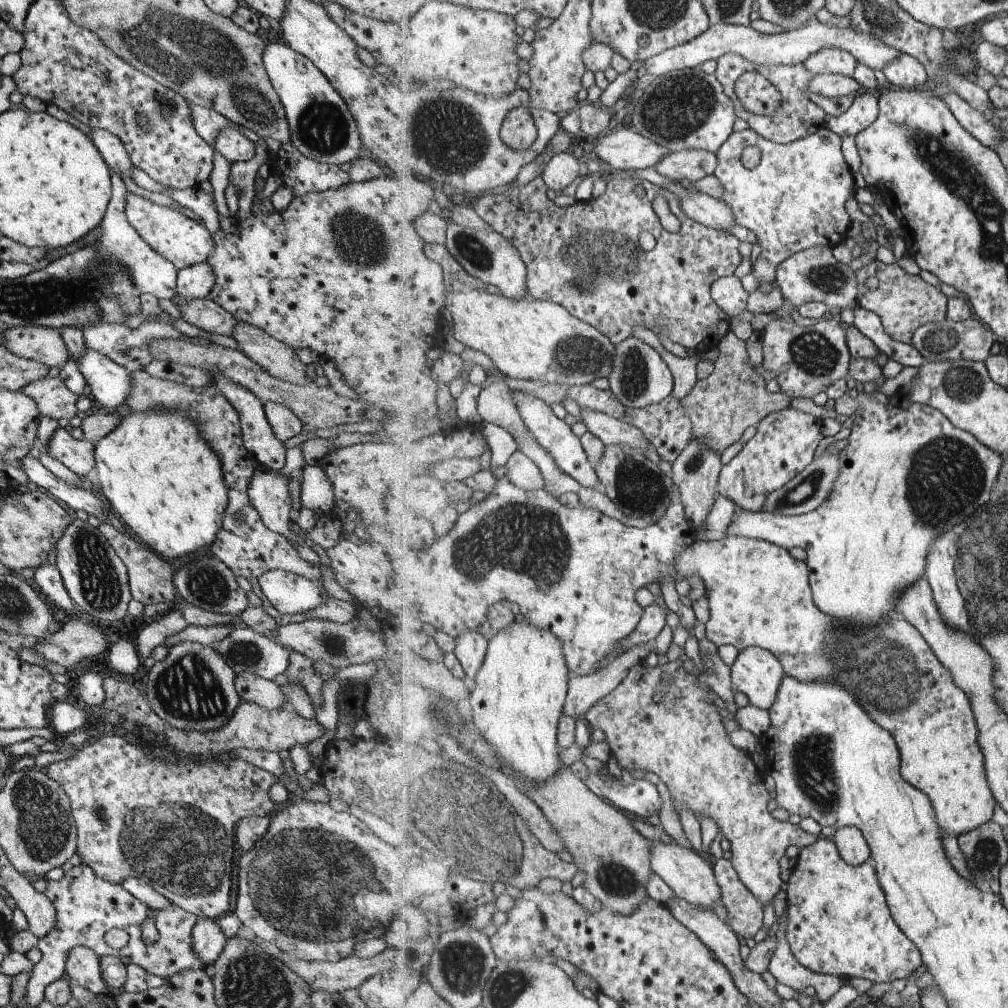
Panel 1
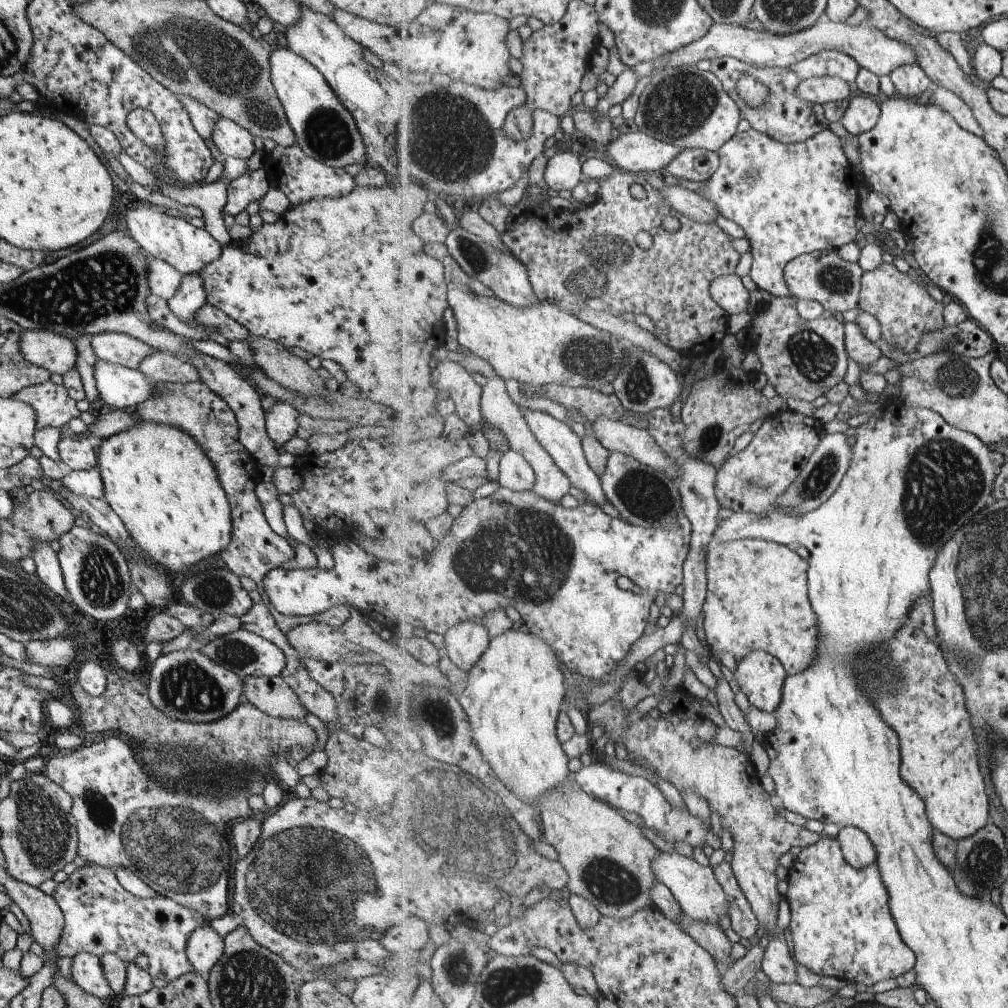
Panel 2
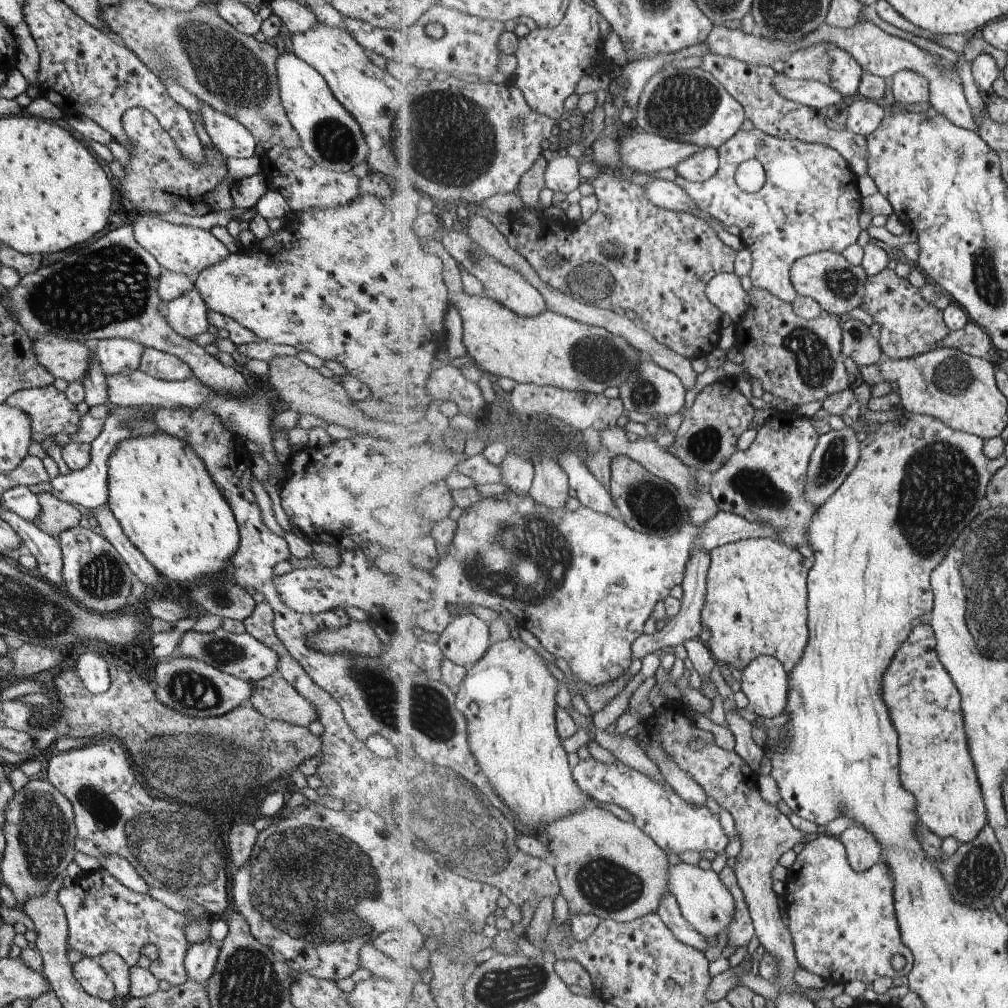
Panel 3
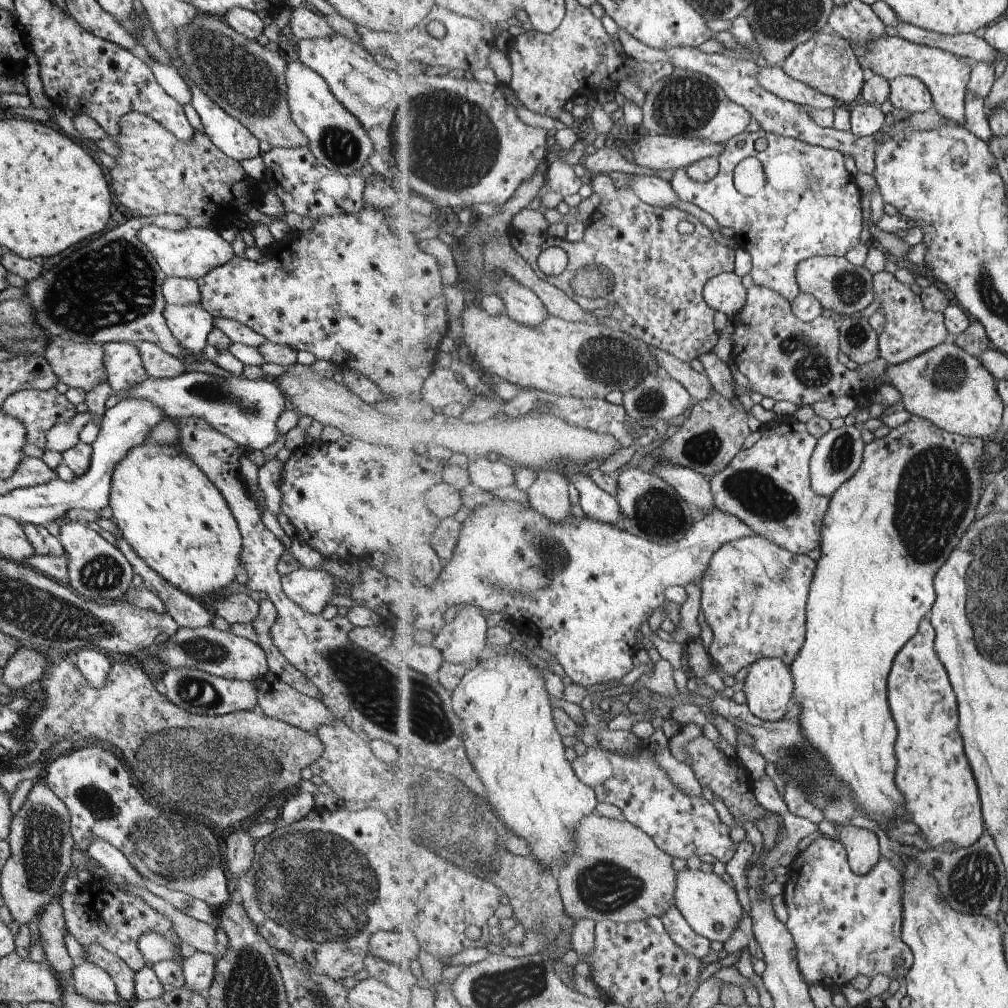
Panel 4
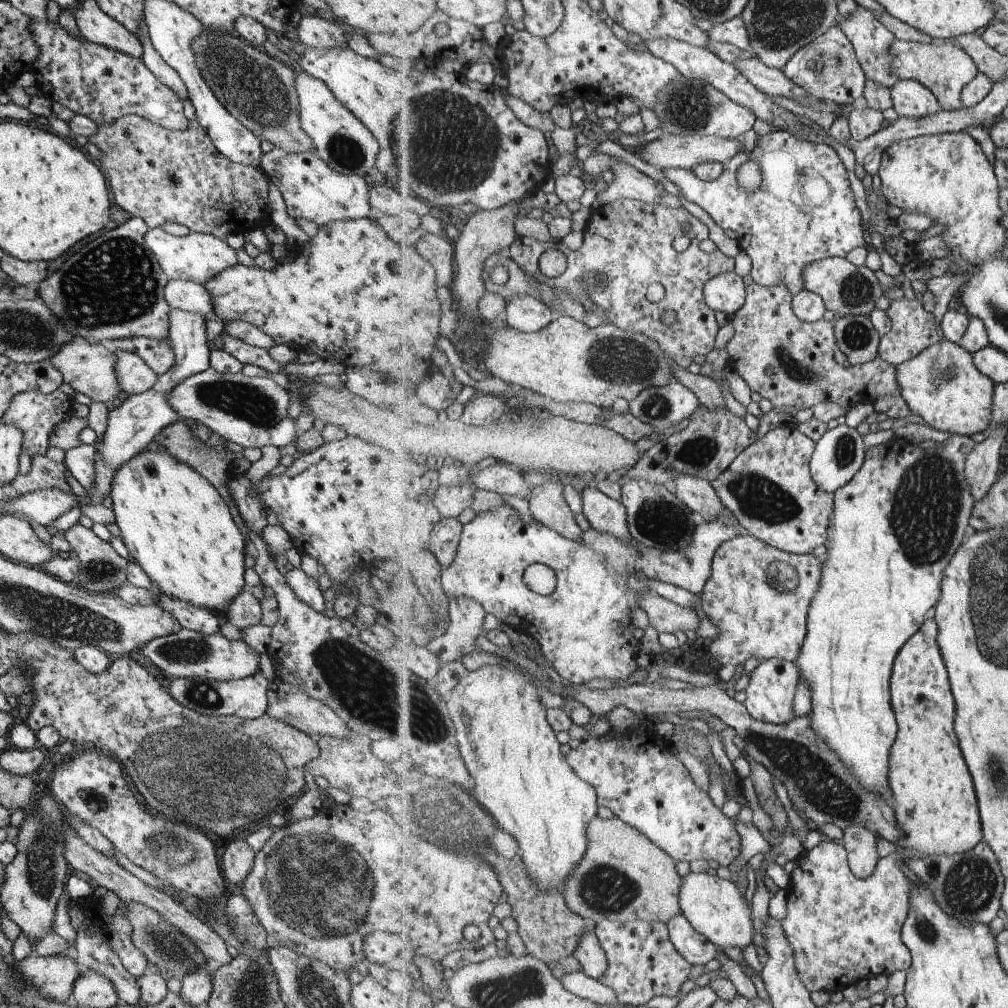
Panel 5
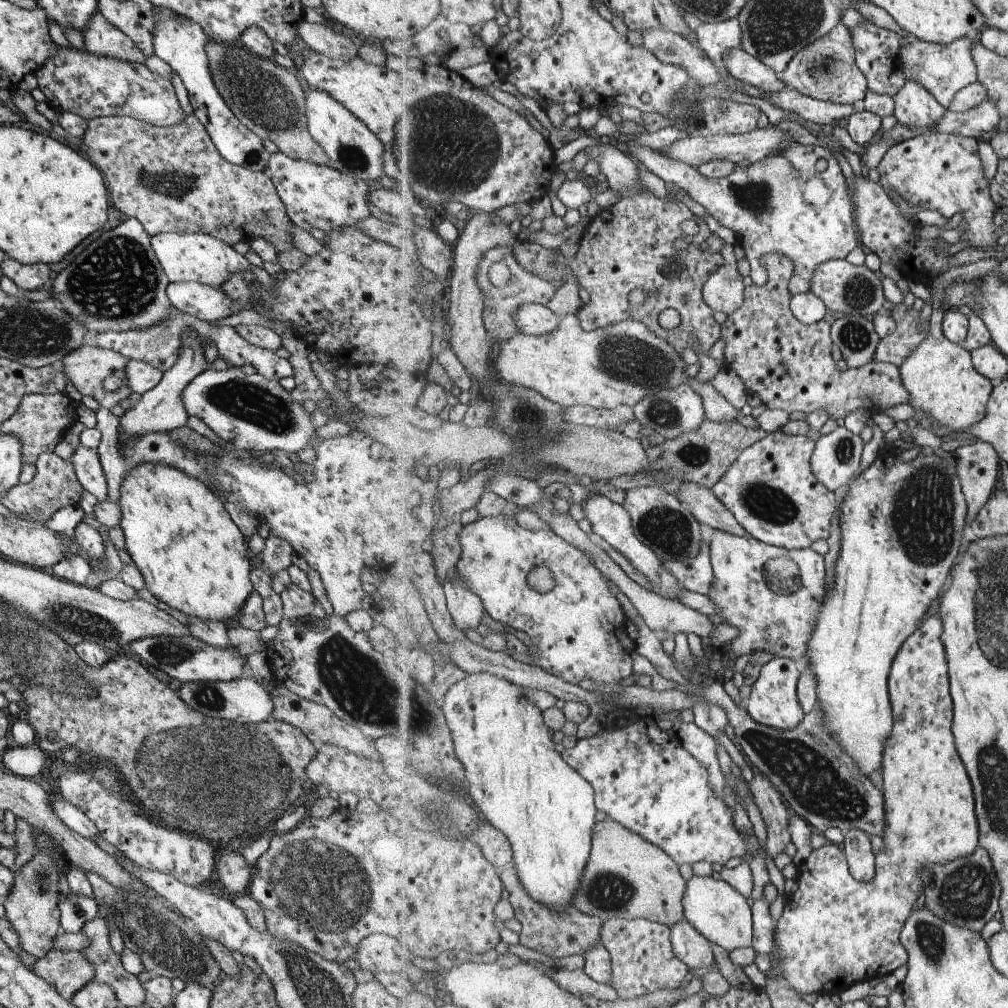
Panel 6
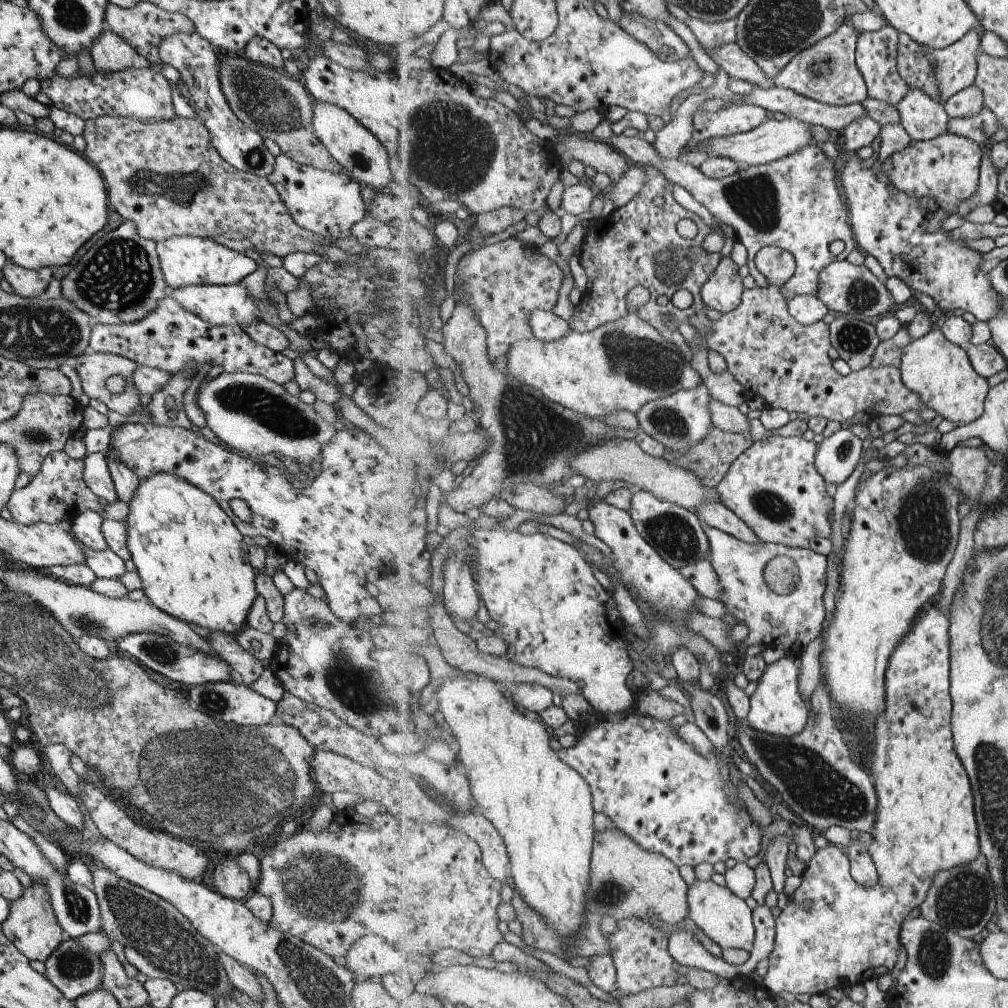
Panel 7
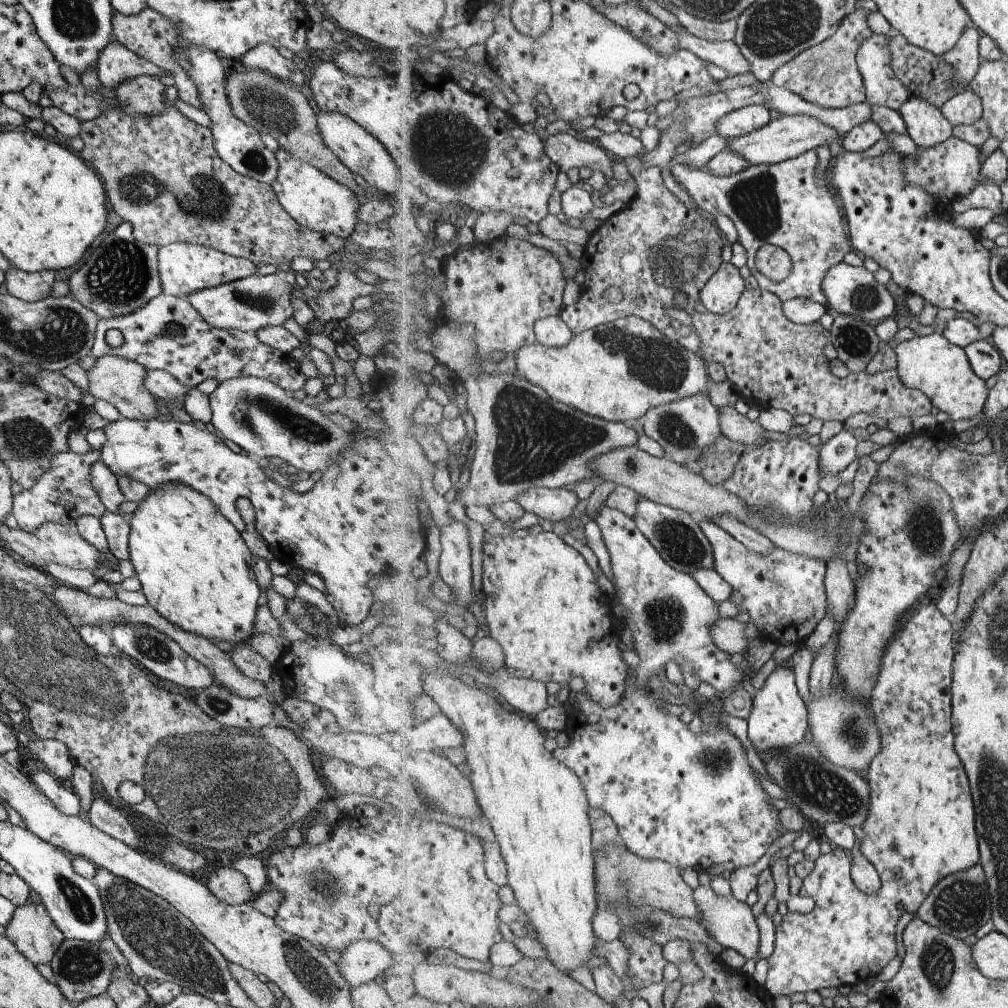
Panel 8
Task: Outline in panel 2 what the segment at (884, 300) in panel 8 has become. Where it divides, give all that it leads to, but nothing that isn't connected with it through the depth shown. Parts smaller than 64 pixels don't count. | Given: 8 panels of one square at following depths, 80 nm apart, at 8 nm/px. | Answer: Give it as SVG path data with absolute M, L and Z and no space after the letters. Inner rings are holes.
M815 251L794 258L785 270L787 284L799 299L819 301L833 314L860 306L864 270L857 263L841 260L836 251Z

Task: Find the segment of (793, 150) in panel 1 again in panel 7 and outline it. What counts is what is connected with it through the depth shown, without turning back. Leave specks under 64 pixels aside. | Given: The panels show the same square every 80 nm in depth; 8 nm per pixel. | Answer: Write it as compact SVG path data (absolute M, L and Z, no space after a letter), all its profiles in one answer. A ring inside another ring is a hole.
M620 134L610 136L607 142L619 154L634 163L653 166L663 172L668 183L687 190L707 208L717 223L731 226L736 240L741 242L748 252L747 265L758 287L765 288L770 285L769 280L756 266L759 250L774 245L791 252L796 259L796 272L781 288L781 294L788 302L799 296L816 295L819 292L819 280L823 270L831 265L831 262L845 261L845 258L857 249L854 230L849 224L849 208L835 178L835 164L819 145L807 146L771 164L742 167L740 172L732 176L717 179L705 175L699 167L685 164L677 158L661 158L645 138L628 138ZM837 240L845 244L845 249L835 256L829 246Z

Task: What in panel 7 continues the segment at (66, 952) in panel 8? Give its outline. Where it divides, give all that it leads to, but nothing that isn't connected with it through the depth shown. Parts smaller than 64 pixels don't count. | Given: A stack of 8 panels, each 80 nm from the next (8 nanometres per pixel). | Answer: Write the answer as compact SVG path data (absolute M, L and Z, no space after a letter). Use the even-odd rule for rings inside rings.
M73 939L63 941L45 962L44 978L55 986L67 1001L101 989L103 966L99 954L79 946Z

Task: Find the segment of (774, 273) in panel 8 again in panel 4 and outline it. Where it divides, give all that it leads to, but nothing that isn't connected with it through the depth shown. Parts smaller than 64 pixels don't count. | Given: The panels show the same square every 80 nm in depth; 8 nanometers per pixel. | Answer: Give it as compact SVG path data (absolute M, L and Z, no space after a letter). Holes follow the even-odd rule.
M753 285L748 289L748 300L742 313L737 315L733 323L734 334L732 336L731 356L741 374L749 381L749 388L753 392L759 392L775 402L787 401L797 406L813 406L820 401L837 400L846 396L853 398L878 392L878 388L891 384L887 378L887 360L880 357L870 366L858 366L855 370L849 370L839 362L840 336L839 323L833 318L821 316L818 320L804 322L800 320L792 310L792 301L785 298L781 292L768 287Z

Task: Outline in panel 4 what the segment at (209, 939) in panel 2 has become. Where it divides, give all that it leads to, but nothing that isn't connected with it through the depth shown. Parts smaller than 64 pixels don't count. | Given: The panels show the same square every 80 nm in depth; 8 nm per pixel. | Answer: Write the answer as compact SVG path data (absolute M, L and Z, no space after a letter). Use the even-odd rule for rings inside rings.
M196 951L189 958L182 960L183 986L186 986L199 994L205 996L211 985L214 974L213 957L209 954Z

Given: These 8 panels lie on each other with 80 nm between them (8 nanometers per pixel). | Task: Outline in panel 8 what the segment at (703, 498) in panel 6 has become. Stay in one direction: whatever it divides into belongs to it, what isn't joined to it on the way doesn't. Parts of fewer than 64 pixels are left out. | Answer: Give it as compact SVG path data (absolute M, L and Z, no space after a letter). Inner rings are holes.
M723 514L721 518L713 518L712 522L719 524L721 528L725 528L736 540L739 540L747 550L755 552L755 554L771 554L775 550L775 544L763 535L760 535L755 528L743 524L741 520L737 520L731 514Z

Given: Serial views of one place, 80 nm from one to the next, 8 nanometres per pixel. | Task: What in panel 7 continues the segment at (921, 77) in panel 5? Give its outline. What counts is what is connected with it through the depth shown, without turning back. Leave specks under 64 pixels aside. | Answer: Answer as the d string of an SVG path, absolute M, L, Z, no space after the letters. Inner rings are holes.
M970 30L965 37L943 50L933 50L923 46L929 60L937 66L937 78L942 102L947 102L954 94L976 84L979 76L978 58L982 52L982 32Z

